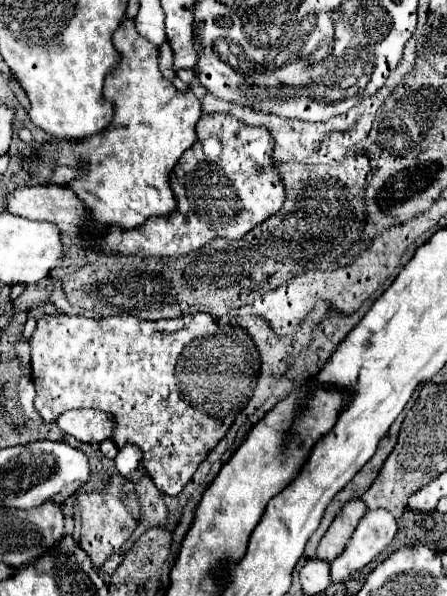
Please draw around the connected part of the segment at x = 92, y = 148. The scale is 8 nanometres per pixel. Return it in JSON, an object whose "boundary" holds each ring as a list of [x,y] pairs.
{"boundary":[[[124,19],[112,37],[114,47],[122,55],[122,63],[104,83],[104,97],[114,105],[114,119],[108,129],[84,141],[52,143],[40,153],[56,161],[56,165],[72,165],[86,161],[86,173],[68,187],[78,193],[92,211],[98,231],[108,225],[122,229],[140,227],[146,219],[168,215],[174,207],[174,195],[168,185],[168,173],[182,153],[196,143],[196,121],[202,115],[200,101],[192,93],[180,93],[168,81],[158,65],[158,47],[150,45],[136,29],[134,19]]]}

